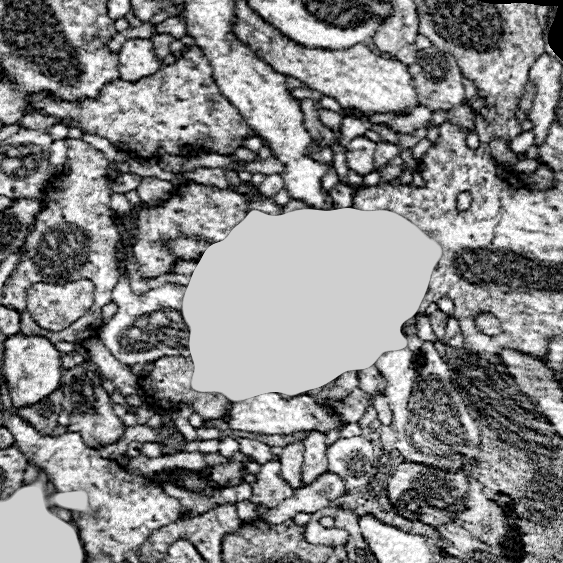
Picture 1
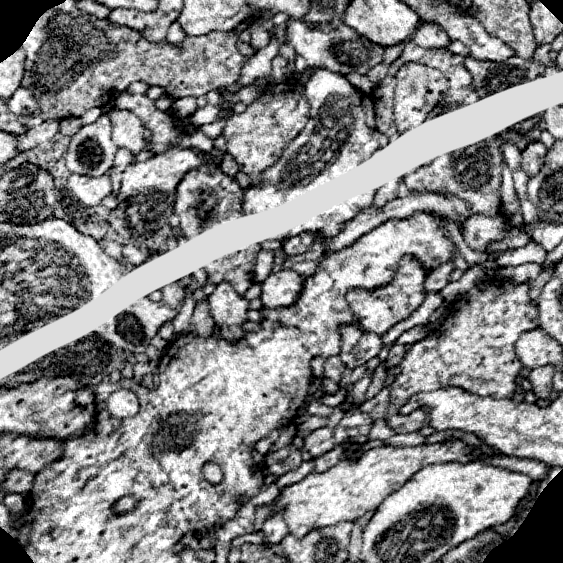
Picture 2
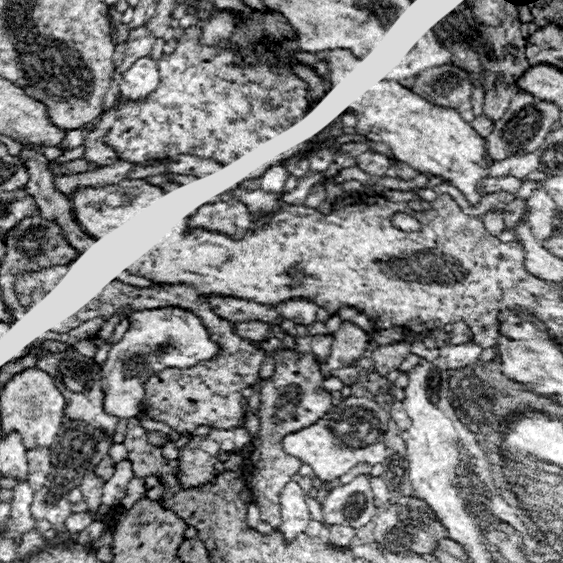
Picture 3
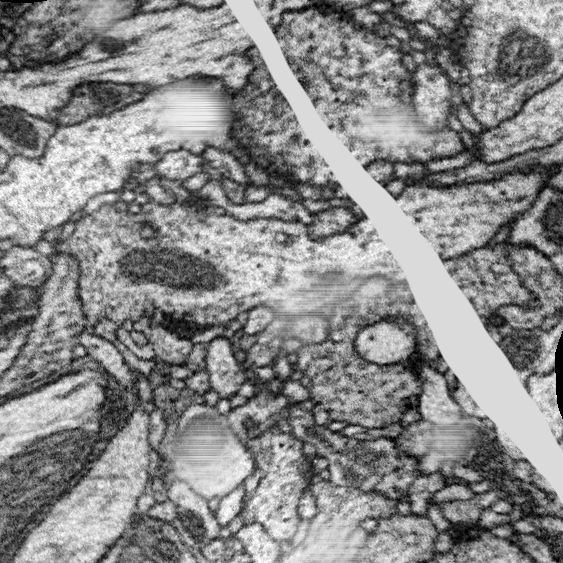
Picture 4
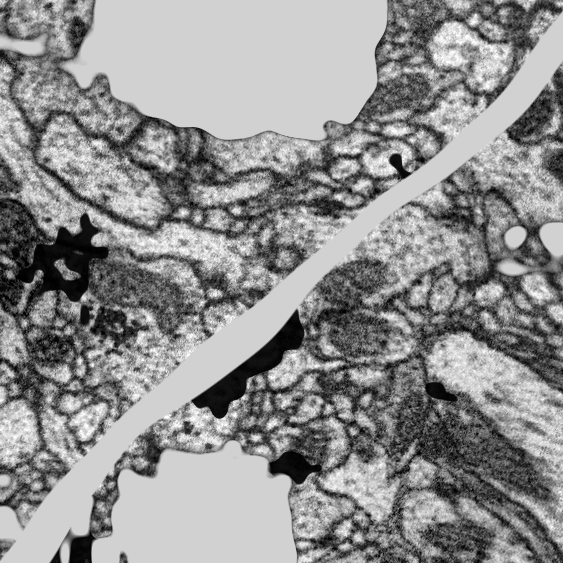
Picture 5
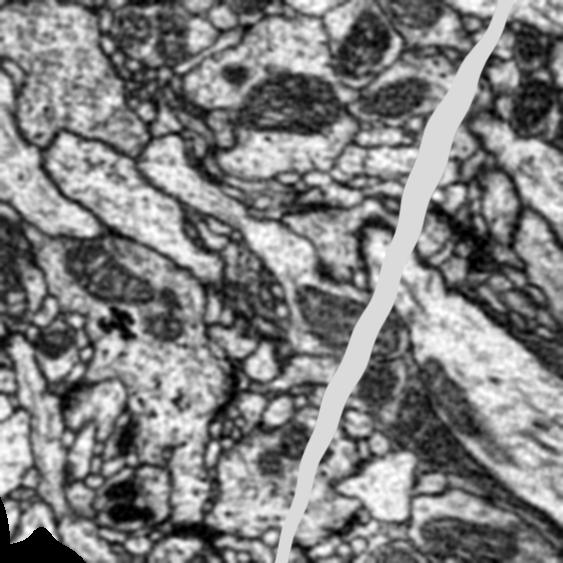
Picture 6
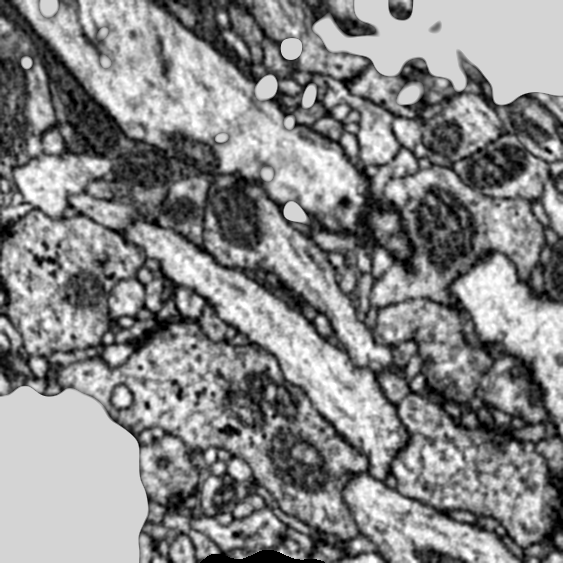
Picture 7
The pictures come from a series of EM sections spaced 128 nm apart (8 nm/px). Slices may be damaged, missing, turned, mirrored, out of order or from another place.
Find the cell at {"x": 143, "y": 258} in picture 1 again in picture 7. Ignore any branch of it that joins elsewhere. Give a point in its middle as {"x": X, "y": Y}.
{"x": 321, "y": 324}

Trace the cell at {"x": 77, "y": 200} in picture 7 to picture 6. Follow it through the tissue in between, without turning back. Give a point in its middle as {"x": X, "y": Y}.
{"x": 359, "y": 426}

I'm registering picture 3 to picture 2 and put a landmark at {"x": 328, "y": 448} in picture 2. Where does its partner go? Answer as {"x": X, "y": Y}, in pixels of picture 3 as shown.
{"x": 370, "y": 149}

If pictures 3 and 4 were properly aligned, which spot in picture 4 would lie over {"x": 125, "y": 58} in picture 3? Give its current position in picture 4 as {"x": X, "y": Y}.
{"x": 451, "y": 54}

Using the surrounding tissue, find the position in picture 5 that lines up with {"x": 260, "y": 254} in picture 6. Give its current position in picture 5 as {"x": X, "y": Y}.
{"x": 260, "y": 255}

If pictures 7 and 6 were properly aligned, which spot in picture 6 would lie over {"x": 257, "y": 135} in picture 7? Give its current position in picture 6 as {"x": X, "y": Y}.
{"x": 440, "y": 303}

